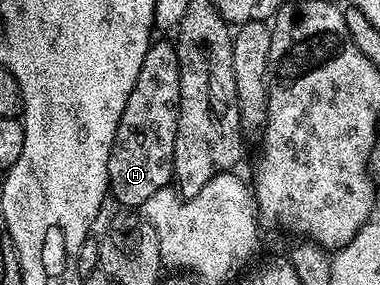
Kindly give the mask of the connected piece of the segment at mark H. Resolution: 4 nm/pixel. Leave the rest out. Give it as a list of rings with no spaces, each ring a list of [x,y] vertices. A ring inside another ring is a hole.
[[[152,41],[145,64],[141,64],[141,72],[137,72],[137,84],[133,84],[133,92],[129,92],[125,112],[121,112],[117,136],[113,136],[113,148],[109,152],[109,194],[121,205],[141,208],[153,192],[172,185],[180,96],[181,72],[175,42]]]

